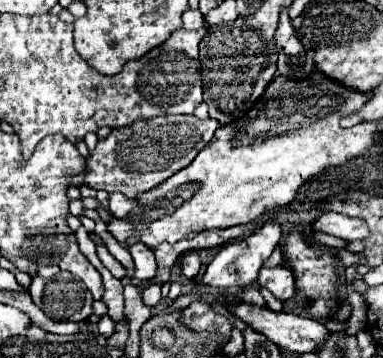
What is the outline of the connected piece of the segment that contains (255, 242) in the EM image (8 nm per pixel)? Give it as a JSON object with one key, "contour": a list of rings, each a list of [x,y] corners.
{"contour":[[[276,220],[266,222],[260,230],[246,236],[244,240],[238,240],[238,242],[232,242],[232,244],[224,246],[216,254],[216,258],[208,264],[206,274],[202,276],[202,280],[198,284],[200,286],[214,286],[214,288],[220,288],[222,292],[224,290],[238,290],[246,284],[252,284],[258,278],[258,272],[260,272],[262,264],[270,258],[270,254],[272,254],[274,246],[278,244],[278,240],[280,240],[280,224]]]}

